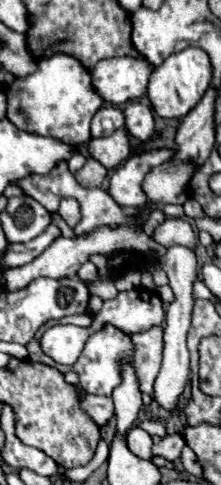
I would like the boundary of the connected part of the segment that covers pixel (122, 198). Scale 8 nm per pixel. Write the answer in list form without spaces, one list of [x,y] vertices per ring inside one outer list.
[[[158,149],[158,151],[144,151],[140,155],[132,155],[110,177],[108,193],[114,197],[118,205],[126,209],[146,209],[148,197],[142,189],[146,173],[152,171],[154,167],[174,161],[174,157],[176,157],[174,149]]]

